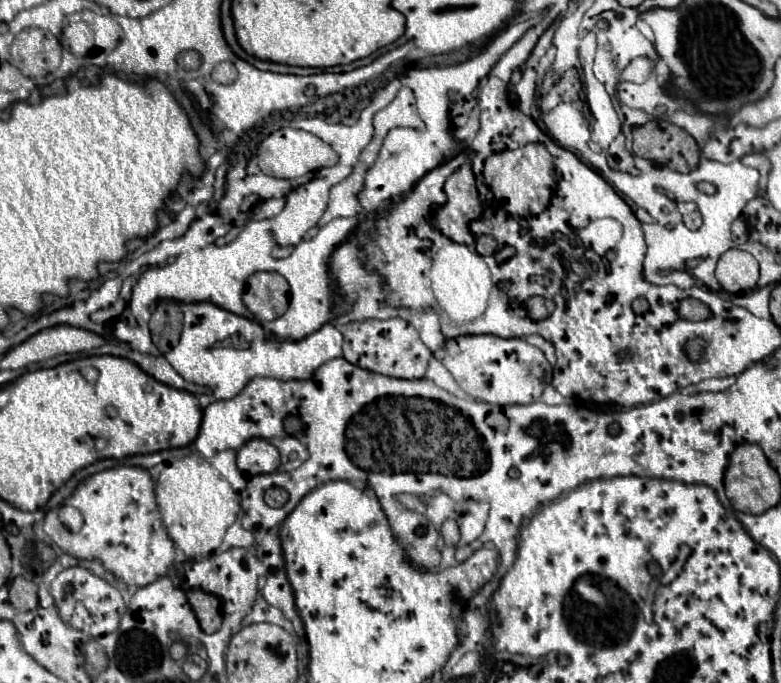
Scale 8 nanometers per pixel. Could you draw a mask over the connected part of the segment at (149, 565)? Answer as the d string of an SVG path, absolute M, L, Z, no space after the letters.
M112 467L84 479L66 499L68 505L80 509L84 527L78 533L68 531L56 515L56 509L46 513L44 533L62 551L78 559L98 559L126 585L148 585L164 577L174 563L174 543L162 529L154 497L154 481L142 467Z

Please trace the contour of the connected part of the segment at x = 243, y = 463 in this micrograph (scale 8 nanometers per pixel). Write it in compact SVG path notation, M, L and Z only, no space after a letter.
M250 439L238 449L238 469L246 475L272 473L280 467L278 449L266 439Z

